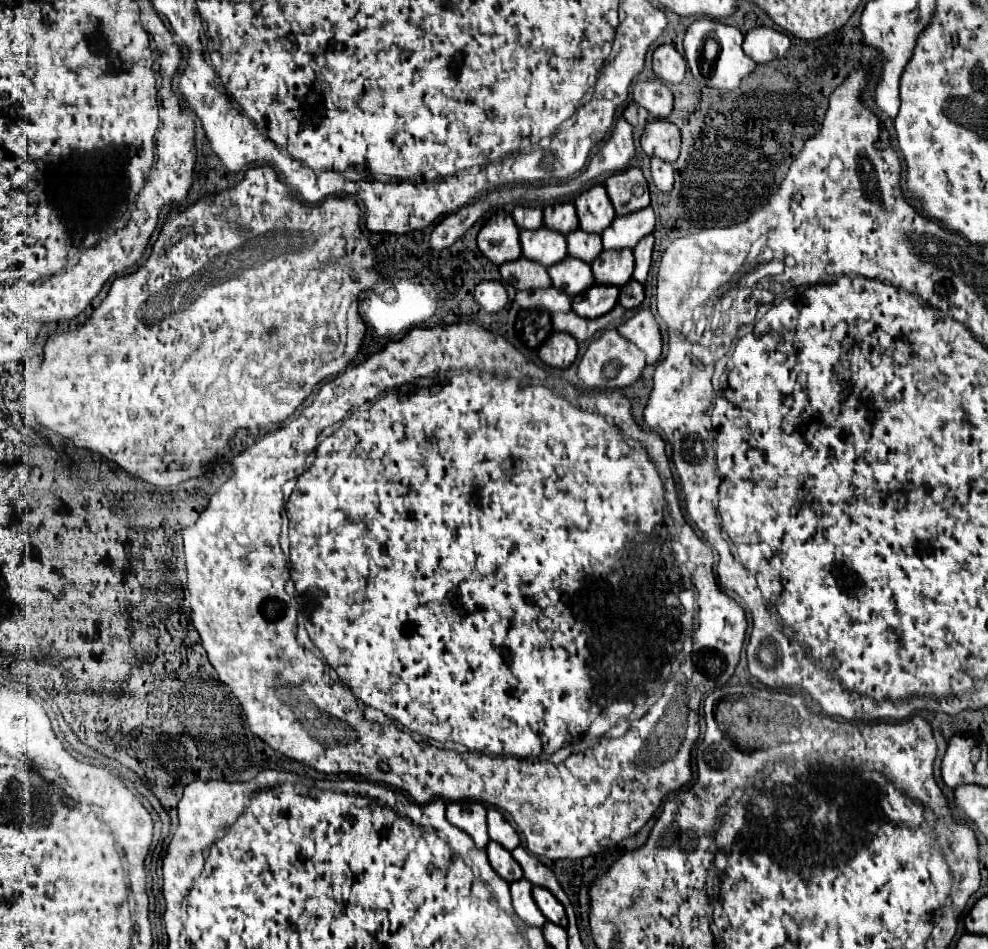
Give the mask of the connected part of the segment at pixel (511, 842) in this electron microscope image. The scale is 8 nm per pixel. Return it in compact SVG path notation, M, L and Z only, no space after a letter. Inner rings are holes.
M494 808L488 810L488 834L494 842L502 844L506 850L514 850L520 844L518 832L508 824L508 820Z

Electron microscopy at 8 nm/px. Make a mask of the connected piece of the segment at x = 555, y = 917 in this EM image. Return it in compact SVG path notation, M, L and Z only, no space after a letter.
M534 886L532 894L534 894L534 900L536 900L538 908L546 916L546 920L552 922L552 924L558 924L558 926L564 926L566 928L568 922L566 922L564 906L556 900L556 896L552 896L552 892L548 892L546 888L540 888L540 886Z

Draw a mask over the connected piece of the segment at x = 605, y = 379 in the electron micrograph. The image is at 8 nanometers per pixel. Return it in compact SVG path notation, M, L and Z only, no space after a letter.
M616 328L604 330L596 340L590 342L586 354L580 360L580 366L578 366L580 388L606 390L606 388L630 386L642 374L644 366L646 366L646 356L644 356L644 352L640 352L640 348L636 348L636 344L632 344L630 340L620 336Z

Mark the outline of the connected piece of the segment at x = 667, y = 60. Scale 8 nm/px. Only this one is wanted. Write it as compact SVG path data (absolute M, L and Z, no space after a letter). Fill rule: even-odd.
M662 44L654 50L654 74L668 84L678 84L684 80L686 62L682 54L672 44Z

